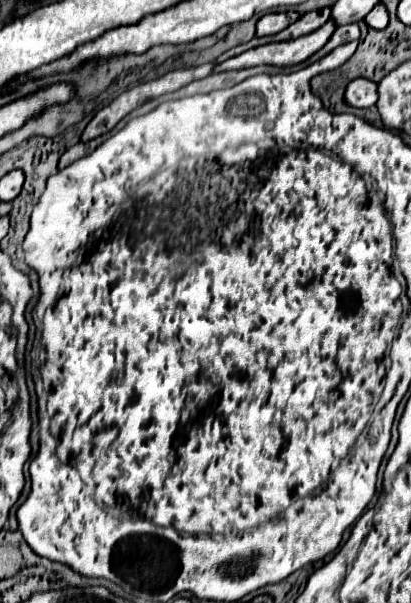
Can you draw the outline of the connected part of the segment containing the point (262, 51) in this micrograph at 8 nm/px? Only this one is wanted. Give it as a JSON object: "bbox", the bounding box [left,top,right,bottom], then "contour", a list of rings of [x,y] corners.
{"bbox":[215,19,337,73],"contour":[[[329,19],[323,27],[319,27],[313,33],[307,33],[303,37],[289,39],[283,43],[267,43],[267,45],[249,49],[233,59],[227,59],[225,63],[219,63],[215,67],[215,71],[221,73],[221,71],[233,71],[233,69],[247,69],[247,67],[255,67],[255,65],[289,67],[289,65],[303,63],[329,41],[335,27],[337,27],[335,21]]]}

